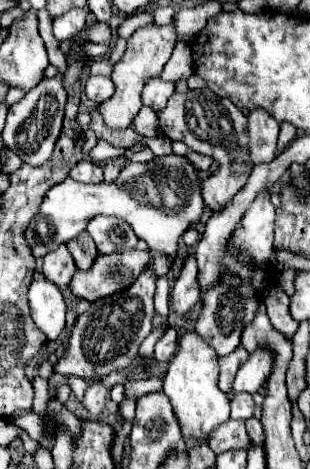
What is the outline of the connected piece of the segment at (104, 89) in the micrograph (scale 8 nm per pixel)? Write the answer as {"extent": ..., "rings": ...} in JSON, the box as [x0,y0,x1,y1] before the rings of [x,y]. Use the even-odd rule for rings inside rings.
{"extent":[84,76,114,104],"rings":[[[90,76],[84,84],[84,92],[92,102],[102,104],[114,94],[114,82],[112,78],[106,78],[106,76]]]}

